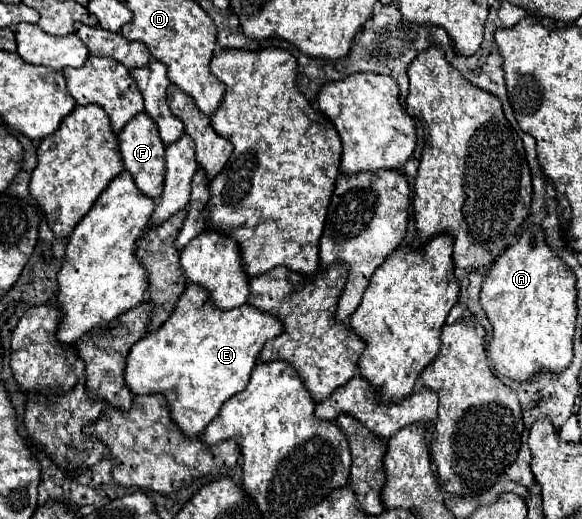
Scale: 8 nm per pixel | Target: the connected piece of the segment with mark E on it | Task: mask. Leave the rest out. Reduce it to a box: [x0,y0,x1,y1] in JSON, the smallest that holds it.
[124,285,280,439]

